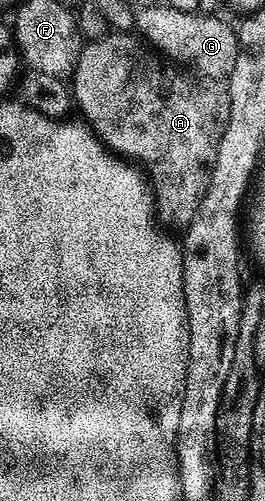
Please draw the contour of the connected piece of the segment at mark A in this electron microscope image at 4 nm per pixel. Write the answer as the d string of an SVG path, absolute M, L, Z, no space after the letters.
M109 33L104 39L88 42L80 53L73 76L73 99L77 107L83 110L82 118L108 147L120 156L138 161L145 168L158 216L171 223L186 225L197 213L201 197L205 197L215 154L225 133L227 93L220 87L220 80L188 73L164 61L154 50L144 46L134 34Z

